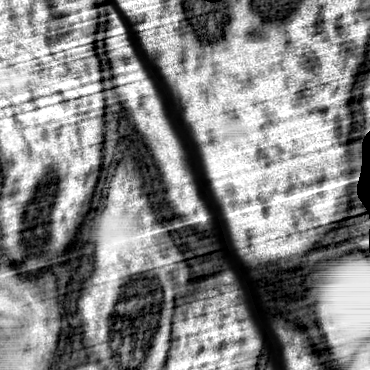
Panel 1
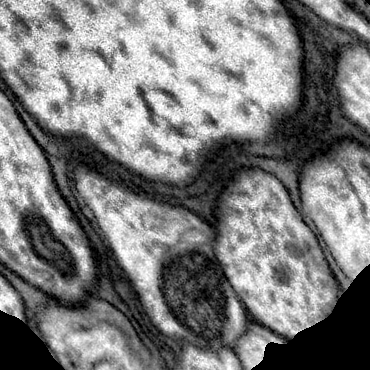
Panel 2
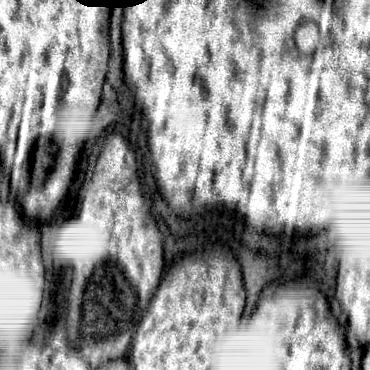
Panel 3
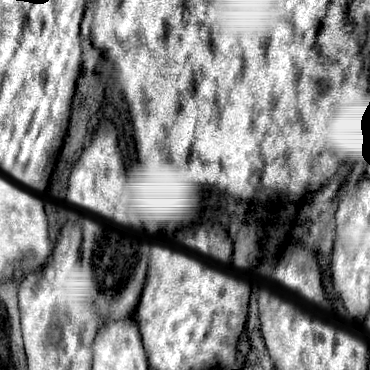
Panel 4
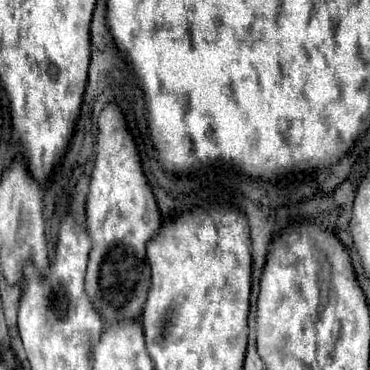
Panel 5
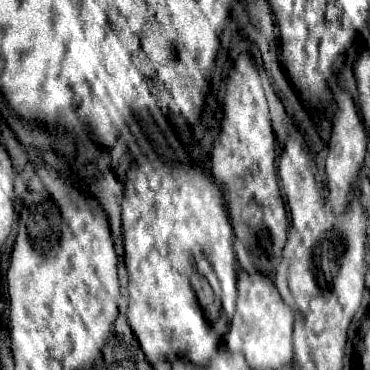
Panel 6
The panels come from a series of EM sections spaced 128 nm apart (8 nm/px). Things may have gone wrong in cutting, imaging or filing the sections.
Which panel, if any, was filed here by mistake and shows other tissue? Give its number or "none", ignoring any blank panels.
none

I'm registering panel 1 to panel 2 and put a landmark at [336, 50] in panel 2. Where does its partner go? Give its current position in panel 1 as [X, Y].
[351, 228]

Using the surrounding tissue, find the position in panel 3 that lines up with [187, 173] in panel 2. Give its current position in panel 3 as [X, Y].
[186, 232]

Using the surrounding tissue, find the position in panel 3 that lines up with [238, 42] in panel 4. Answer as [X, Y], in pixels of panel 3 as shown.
[263, 52]

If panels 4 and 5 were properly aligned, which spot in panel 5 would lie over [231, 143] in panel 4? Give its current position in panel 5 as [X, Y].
[247, 139]

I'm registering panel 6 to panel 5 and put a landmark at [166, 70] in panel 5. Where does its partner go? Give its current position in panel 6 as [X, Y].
[196, 48]

